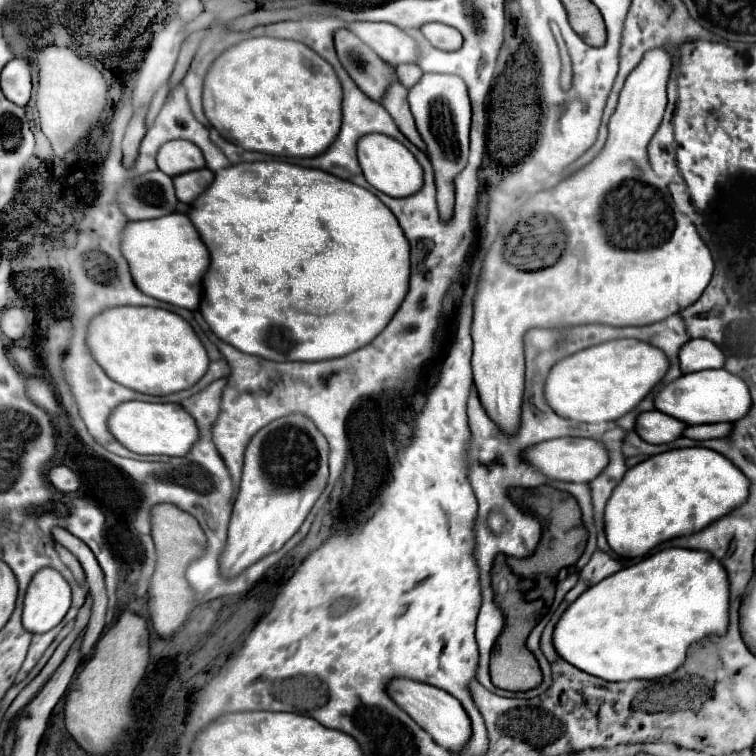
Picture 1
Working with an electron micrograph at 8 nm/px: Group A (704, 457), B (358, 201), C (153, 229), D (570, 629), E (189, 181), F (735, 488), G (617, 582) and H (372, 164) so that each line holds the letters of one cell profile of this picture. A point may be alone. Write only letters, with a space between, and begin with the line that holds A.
A F
B
C
D G
E
H

